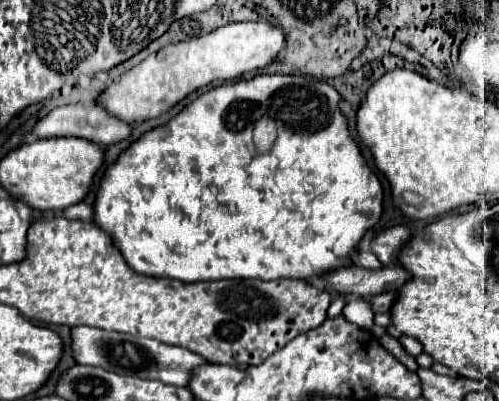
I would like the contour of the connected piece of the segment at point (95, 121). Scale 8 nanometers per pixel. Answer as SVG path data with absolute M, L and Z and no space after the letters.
M68 104L68 106L58 106L50 110L42 120L38 120L32 128L32 134L36 138L52 138L52 136L76 136L84 138L96 144L114 144L118 140L124 140L130 134L130 126L114 116L110 116L104 108L94 106L94 104Z

